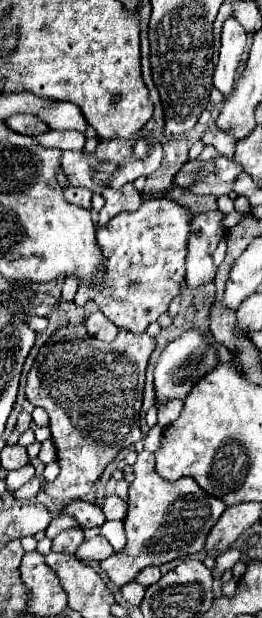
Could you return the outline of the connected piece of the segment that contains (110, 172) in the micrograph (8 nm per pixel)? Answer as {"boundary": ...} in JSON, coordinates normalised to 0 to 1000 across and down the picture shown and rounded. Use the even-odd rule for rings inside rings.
{"boundary":[[[531,212],[531,218],[500,218],[492,225],[462,225],[462,222],[431,222],[431,225],[385,225],[363,248],[324,248],[324,244],[240,244],[233,248],[233,270],[256,280],[263,293],[279,303],[332,303],[355,312],[385,312],[393,303],[469,303],[477,296],[508,296],[523,286],[538,283],[576,283],[607,267],[615,267],[615,254],[622,254],[622,241],[615,231],[592,228],[592,222],[576,215],[546,215]],[[546,228],[553,235],[553,248],[546,254],[515,254],[515,231]]]}

